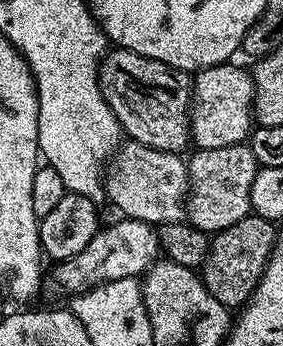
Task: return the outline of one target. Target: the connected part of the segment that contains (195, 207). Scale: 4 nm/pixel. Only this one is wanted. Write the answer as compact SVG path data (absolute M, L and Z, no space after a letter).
M243 142L240 144L233 144L232 146L220 146L219 148L199 148L193 153L194 157L189 157L188 167L190 169L190 195L188 197L188 222L193 228L199 228L200 231L213 234L224 230L228 226L232 226L236 222L240 222L240 218L251 215L250 211L250 195L252 194L252 182L256 178L260 165L256 162L256 158L252 154L249 143Z

